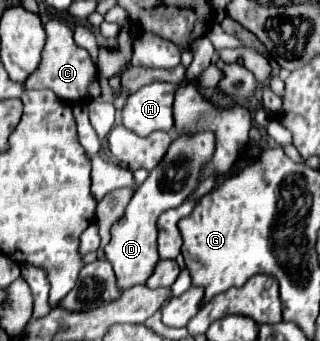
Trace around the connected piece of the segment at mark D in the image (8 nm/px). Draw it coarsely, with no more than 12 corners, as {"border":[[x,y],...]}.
{"border":[[215,132],[177,136],[105,246],[121,290],[145,284],[157,218],[199,186]]}

